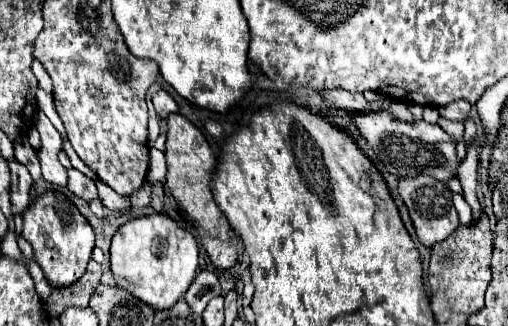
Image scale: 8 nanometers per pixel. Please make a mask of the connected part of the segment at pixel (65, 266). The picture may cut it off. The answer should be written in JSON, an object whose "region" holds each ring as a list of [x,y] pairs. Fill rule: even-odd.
{"region":[[[46,192],[26,208],[22,236],[30,242],[34,260],[52,288],[70,286],[86,272],[94,248],[94,230],[62,192]]]}

